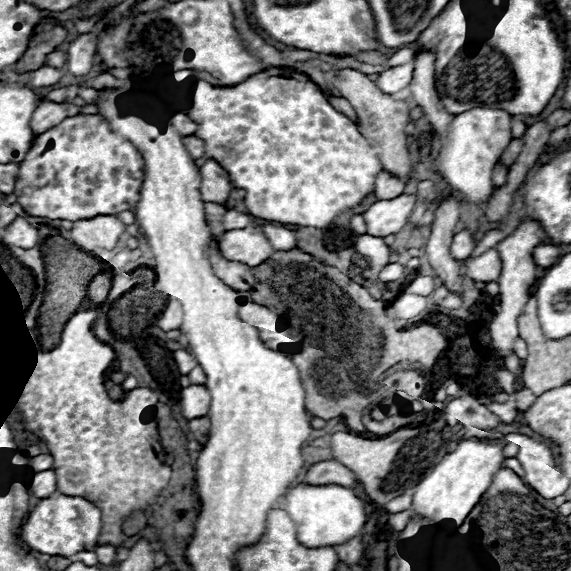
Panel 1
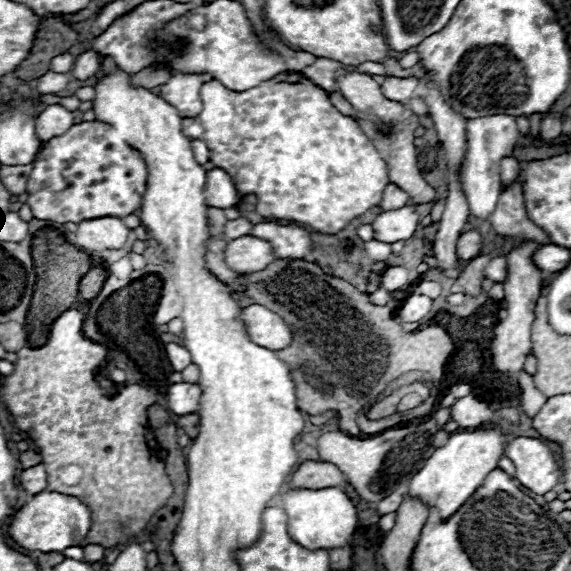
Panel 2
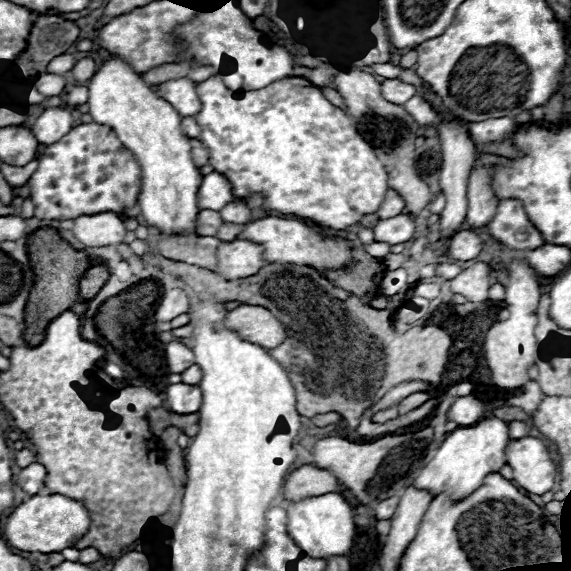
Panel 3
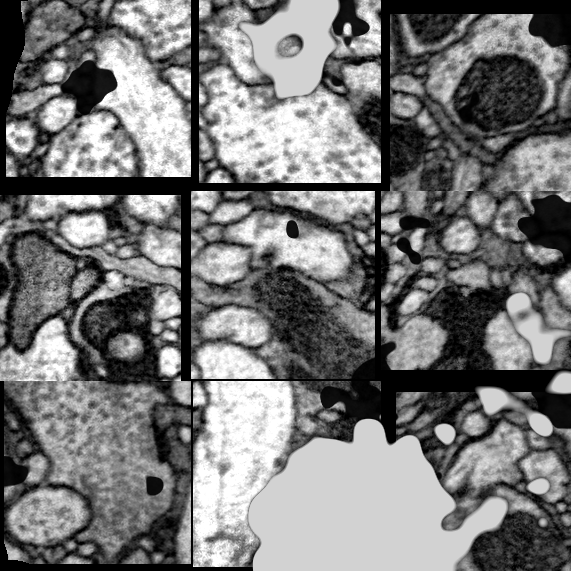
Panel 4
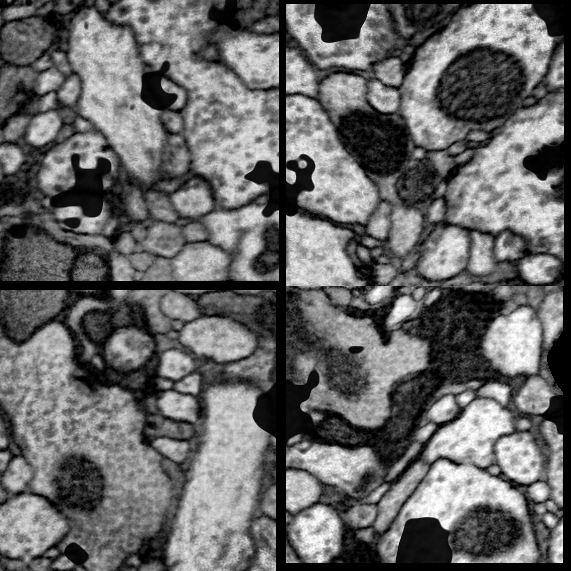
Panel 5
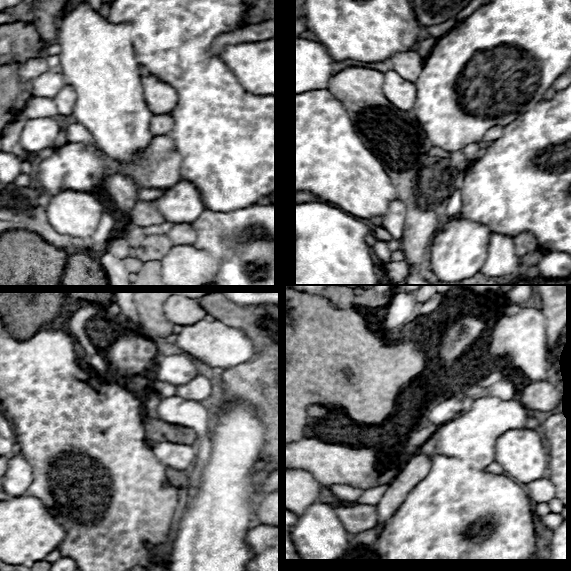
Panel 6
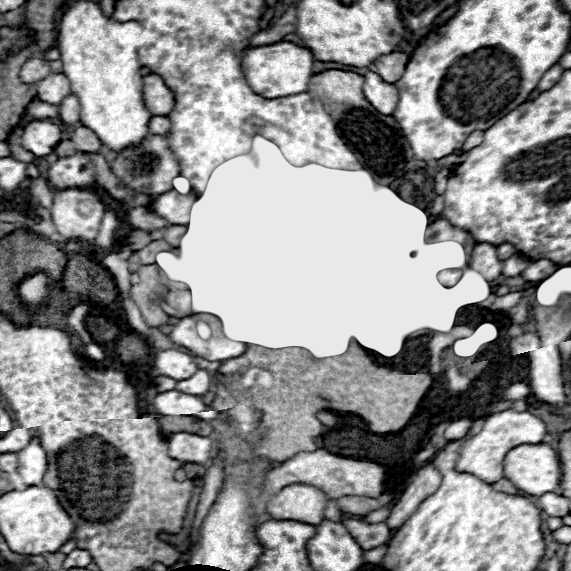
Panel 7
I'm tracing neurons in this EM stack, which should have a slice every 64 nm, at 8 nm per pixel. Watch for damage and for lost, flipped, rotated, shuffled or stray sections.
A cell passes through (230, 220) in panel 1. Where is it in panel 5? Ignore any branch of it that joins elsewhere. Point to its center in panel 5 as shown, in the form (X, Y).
(196, 232)

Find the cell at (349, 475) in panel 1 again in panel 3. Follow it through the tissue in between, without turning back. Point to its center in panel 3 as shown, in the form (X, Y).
(306, 481)

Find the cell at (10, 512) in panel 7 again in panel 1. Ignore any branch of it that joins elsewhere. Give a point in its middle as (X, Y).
(61, 525)

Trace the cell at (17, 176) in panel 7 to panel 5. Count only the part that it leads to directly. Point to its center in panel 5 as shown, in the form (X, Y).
(11, 156)

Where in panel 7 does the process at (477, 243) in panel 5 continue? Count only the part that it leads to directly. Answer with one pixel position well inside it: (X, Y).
(486, 267)

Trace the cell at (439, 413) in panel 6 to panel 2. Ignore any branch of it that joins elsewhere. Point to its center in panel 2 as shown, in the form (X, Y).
(468, 412)

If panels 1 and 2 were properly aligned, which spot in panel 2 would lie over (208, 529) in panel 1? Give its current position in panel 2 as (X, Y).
(200, 525)

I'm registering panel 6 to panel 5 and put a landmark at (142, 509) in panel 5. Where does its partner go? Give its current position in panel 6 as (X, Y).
(144, 512)

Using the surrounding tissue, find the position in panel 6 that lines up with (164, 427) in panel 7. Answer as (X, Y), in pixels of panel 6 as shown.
(148, 435)

